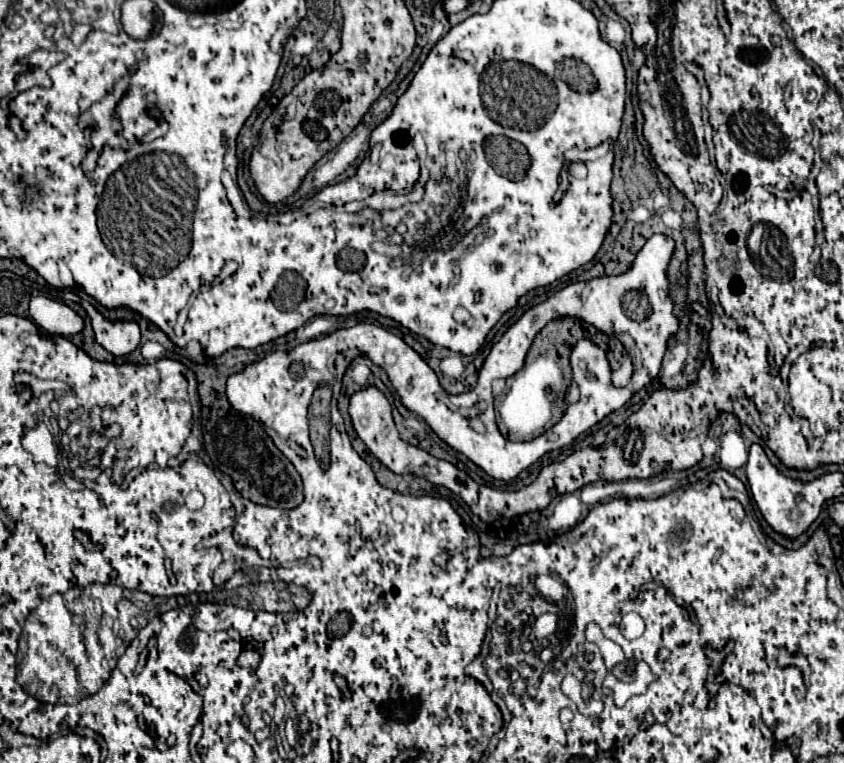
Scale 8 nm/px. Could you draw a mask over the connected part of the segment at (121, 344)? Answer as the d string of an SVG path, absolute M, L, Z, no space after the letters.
M68 292L68 300L80 304L89 313L95 337L99 345L103 345L109 353L121 357L137 349L141 331L135 321L109 321L91 303L72 292Z

